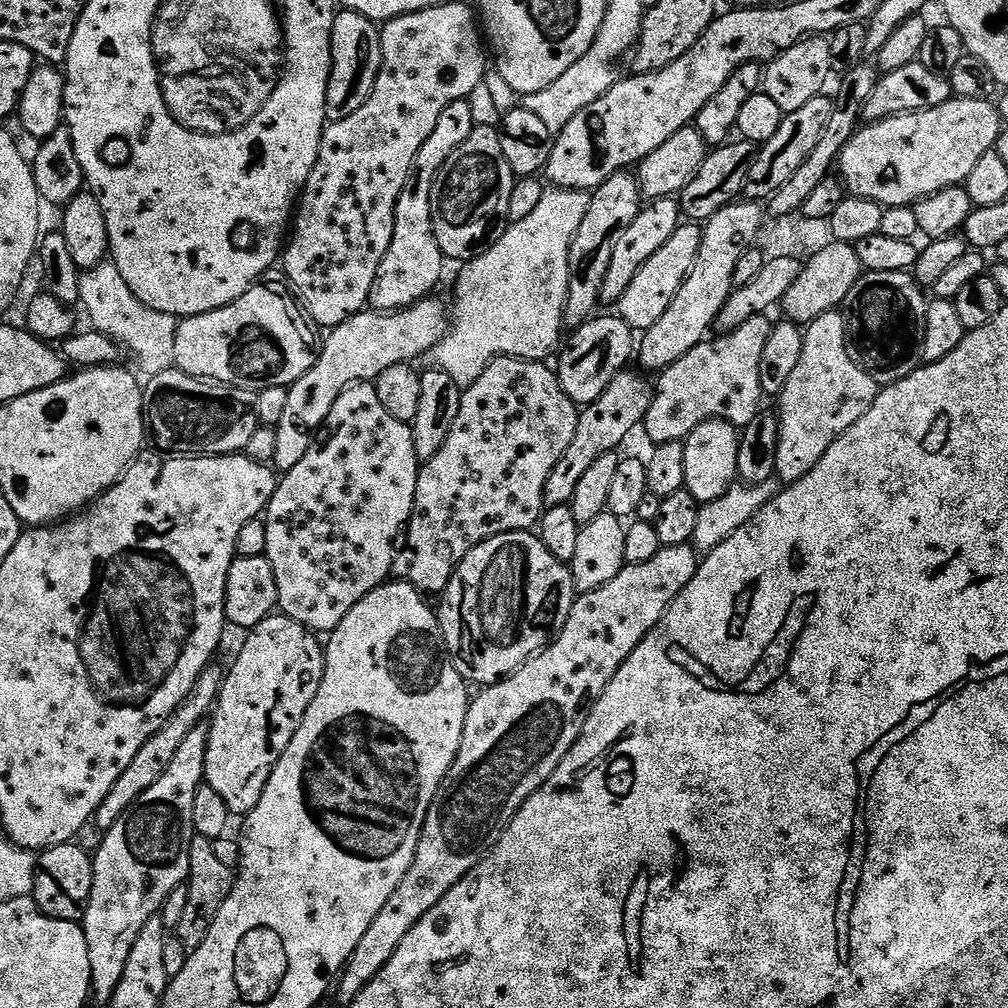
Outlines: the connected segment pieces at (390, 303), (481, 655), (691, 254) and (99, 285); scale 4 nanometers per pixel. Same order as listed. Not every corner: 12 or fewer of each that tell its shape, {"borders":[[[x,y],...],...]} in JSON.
{"borders":[[[450,102],[422,142],[396,203],[368,303],[398,312],[429,299],[446,257],[432,184],[478,127]],[[535,531],[462,558],[438,615],[469,685],[556,639],[577,595]],[[681,223],[618,301],[633,330],[654,326],[698,258],[701,225]],[[116,264],[80,272],[91,327],[145,377],[176,362],[177,317],[134,298]]]}

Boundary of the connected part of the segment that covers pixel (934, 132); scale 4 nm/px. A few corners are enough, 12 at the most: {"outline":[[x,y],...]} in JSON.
{"outline":[[992,100],[865,123],[840,152],[851,195],[906,208],[995,149]]}

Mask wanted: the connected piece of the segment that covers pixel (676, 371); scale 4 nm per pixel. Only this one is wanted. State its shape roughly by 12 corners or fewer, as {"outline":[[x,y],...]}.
{"outline":[[767,315],[659,373],[653,445],[761,412]]}

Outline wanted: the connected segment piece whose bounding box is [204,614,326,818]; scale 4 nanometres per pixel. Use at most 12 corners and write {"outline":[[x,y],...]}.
{"outline":[[317,633],[245,636],[210,716],[207,784],[239,818],[322,686]]}

